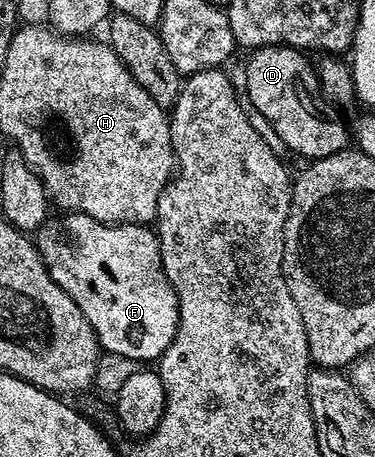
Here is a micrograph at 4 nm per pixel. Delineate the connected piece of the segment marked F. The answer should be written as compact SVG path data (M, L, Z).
M90 215L52 217L34 235L50 277L82 309L109 355L159 360L172 344L174 292L158 261L158 236L151 226L103 223Z

